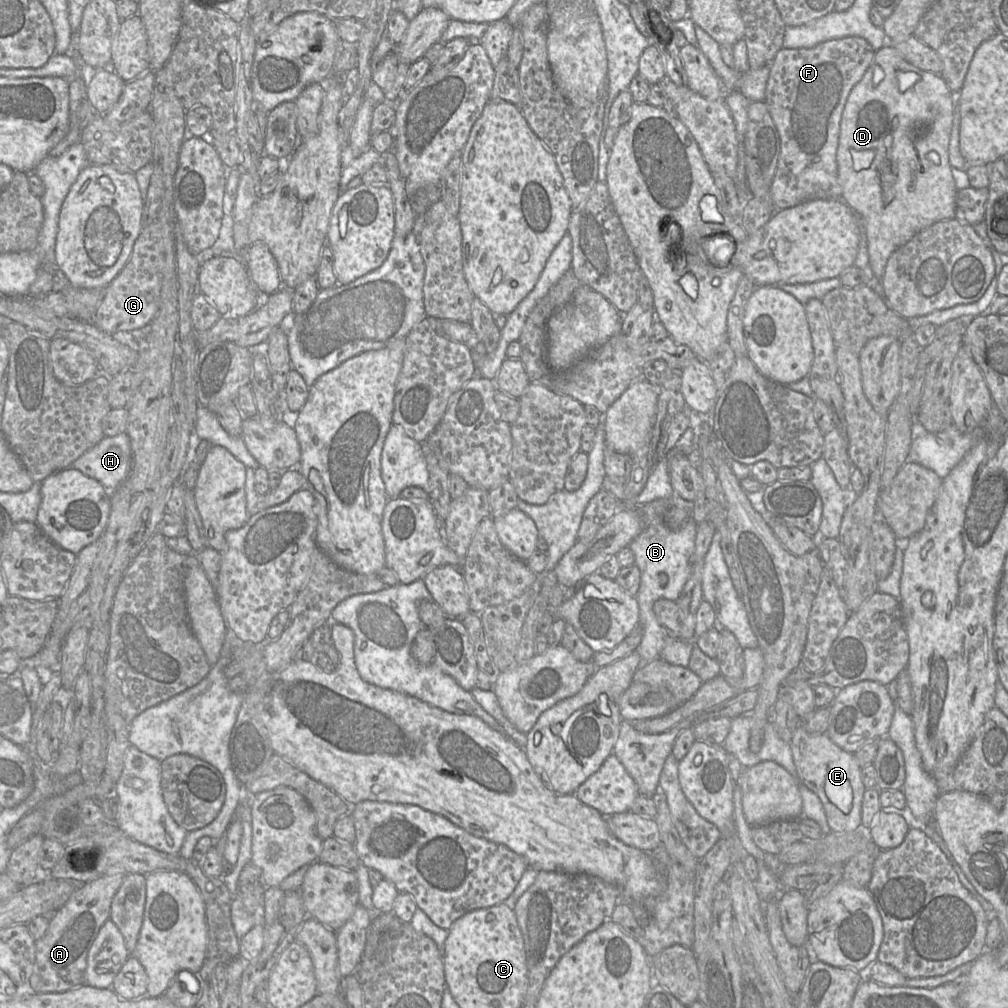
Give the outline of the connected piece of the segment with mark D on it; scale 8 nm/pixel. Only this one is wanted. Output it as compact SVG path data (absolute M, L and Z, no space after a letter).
M885 45L876 51L872 64L846 101L836 154L841 199L855 215L863 218L869 263L880 281L889 257L897 248L932 224L955 218L958 192L949 162L956 94L949 90L940 74L906 71L900 67L902 62L903 55L893 46Z

